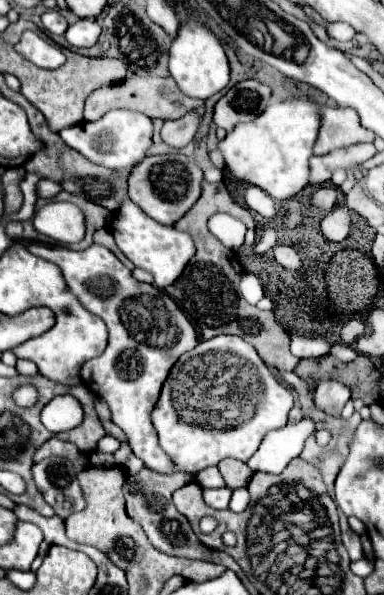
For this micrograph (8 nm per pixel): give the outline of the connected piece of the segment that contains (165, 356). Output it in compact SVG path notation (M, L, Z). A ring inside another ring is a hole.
M25 242L25 246L35 256L57 264L63 272L67 288L77 296L85 310L103 318L107 324L109 344L101 356L85 362L81 380L95 396L107 402L111 422L125 432L133 454L141 458L147 468L171 474L171 460L157 444L157 432L149 414L177 358L199 344L191 322L163 290L133 280L131 270L127 270L115 254L101 244L91 244L81 252L59 246L49 248L37 242Z

